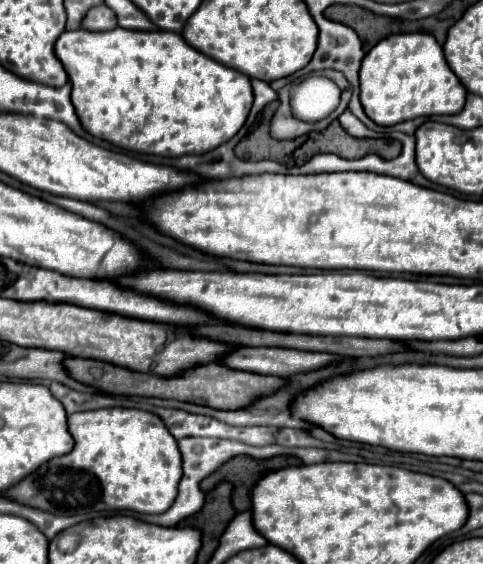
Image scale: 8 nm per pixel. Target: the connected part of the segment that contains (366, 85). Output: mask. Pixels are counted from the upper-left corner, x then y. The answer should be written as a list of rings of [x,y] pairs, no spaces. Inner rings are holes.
[[[392,34],[382,38],[362,60],[360,100],[364,112],[380,126],[430,114],[456,114],[464,106],[466,88],[448,68],[444,52],[432,34]]]

